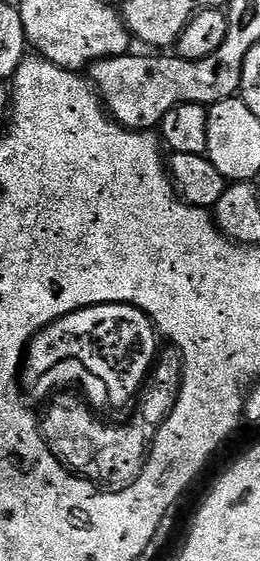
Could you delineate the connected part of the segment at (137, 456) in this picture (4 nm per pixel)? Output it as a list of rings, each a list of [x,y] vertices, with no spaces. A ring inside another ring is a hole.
[[[152,373],[145,383],[145,393],[142,395],[143,418],[133,419],[128,426],[106,422],[103,419],[106,417],[100,416],[82,397],[74,393],[60,393],[60,398],[48,408],[47,415],[42,415],[41,418],[45,444],[53,452],[55,459],[72,472],[78,472],[91,480],[98,479],[98,474],[104,474],[107,477],[106,485],[111,488],[130,486],[143,471],[143,463],[151,449],[153,431],[163,423],[163,394],[170,390],[172,393],[176,386],[176,379],[171,379],[169,375]]]

